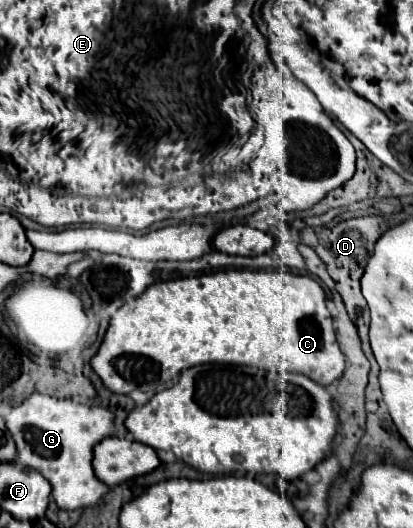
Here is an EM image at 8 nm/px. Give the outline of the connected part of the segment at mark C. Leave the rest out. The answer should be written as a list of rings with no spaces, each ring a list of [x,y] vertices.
[[[227,269],[227,271],[217,271],[217,273],[209,273],[209,275],[199,275],[199,277],[185,277],[185,279],[175,279],[175,281],[165,281],[165,283],[155,283],[151,285],[145,295],[139,295],[137,299],[127,301],[113,317],[109,323],[109,329],[105,333],[103,345],[99,349],[99,353],[91,359],[91,367],[95,369],[95,373],[103,379],[105,387],[111,389],[113,393],[131,393],[135,389],[139,391],[159,391],[161,385],[173,381],[183,369],[189,369],[197,363],[217,363],[222,365],[246,365],[255,367],[255,369],[263,369],[271,375],[276,375],[276,369],[279,373],[301,373],[301,375],[309,375],[309,379],[313,379],[319,385],[329,385],[335,379],[339,379],[343,375],[343,367],[345,367],[345,359],[343,353],[337,345],[335,339],[335,329],[333,329],[333,319],[327,311],[325,305],[327,297],[323,287],[311,279],[309,275],[293,275],[289,271],[283,269],[267,269],[267,271],[251,271],[251,269]]]

